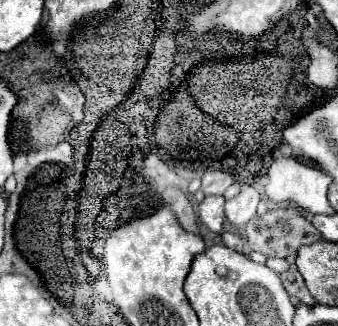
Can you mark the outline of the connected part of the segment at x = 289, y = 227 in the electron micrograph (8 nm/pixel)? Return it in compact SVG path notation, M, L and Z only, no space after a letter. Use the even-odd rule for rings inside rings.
M286 207L286 209L272 209L266 215L258 215L246 223L246 243L252 251L260 251L266 257L290 257L298 253L300 247L312 245L314 241L320 241L322 235L312 227L312 221L306 215L300 215L300 211Z

